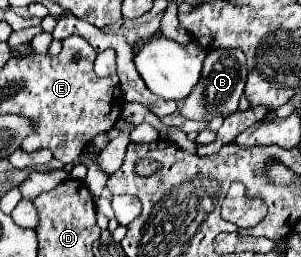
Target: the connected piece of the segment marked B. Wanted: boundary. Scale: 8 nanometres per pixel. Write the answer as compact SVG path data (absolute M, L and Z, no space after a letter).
M216 49L206 55L202 79L198 81L198 85L194 85L194 91L190 91L190 95L184 99L184 105L178 109L184 119L210 121L218 115L228 117L238 109L238 99L244 93L246 85L246 59L234 57L234 53L234 49Z

